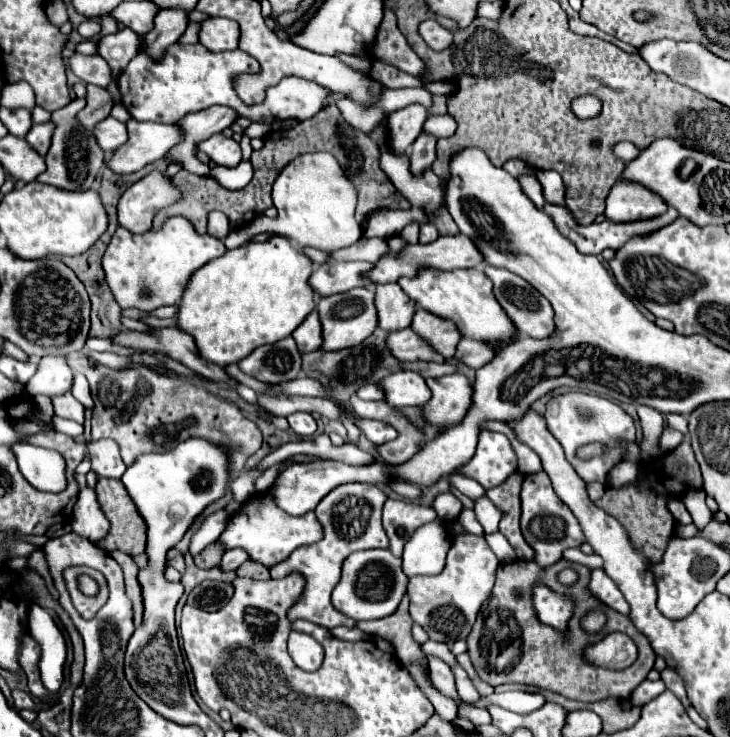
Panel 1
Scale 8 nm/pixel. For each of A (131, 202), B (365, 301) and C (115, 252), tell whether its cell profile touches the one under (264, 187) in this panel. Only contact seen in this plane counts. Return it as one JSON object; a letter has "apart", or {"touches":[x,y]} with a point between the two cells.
{"A":{"touches":[169,205]},"B":"apart","C":{"touches":[184,219]}}

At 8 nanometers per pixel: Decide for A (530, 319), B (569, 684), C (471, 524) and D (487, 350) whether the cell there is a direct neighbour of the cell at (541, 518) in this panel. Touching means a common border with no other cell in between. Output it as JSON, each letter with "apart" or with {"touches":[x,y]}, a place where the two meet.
{"A":"apart","B":{"touches":[544,566]},"C":"apart","D":"apart"}

